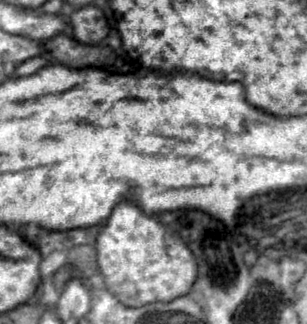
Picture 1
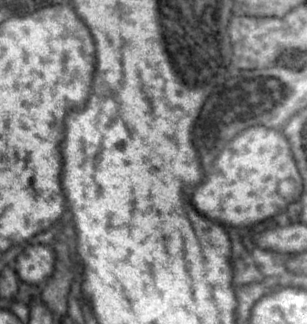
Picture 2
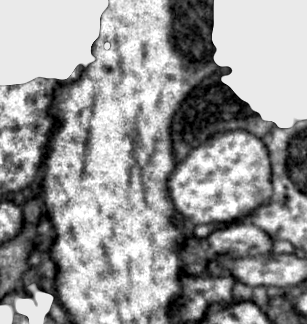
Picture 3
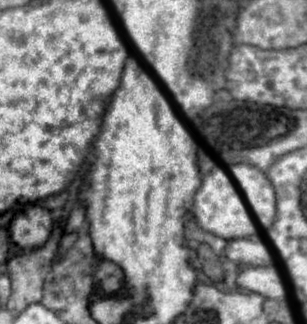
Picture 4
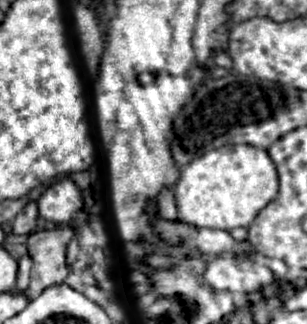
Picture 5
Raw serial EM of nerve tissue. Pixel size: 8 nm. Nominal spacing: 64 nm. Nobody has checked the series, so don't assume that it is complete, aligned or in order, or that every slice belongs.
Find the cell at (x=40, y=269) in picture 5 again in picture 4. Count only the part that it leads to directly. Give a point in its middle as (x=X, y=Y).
(x=27, y=272)

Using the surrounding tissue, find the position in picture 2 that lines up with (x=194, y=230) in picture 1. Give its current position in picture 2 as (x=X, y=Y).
(x=219, y=130)

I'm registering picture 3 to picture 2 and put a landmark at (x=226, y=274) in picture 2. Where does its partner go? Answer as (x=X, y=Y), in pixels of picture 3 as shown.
(x=183, y=267)

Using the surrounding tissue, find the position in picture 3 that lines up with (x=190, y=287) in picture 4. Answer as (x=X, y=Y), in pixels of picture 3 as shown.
(x=166, y=273)

